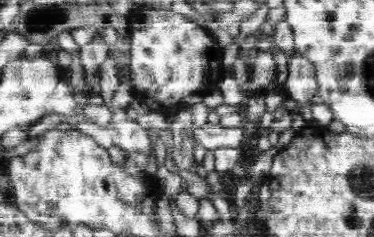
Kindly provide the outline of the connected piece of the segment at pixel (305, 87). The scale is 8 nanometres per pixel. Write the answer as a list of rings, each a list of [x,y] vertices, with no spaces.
[[[299,53],[288,59],[288,81],[283,91],[288,98],[296,100],[299,107],[296,114],[308,123],[313,120],[309,111],[310,99],[317,93],[317,81],[313,63]]]

